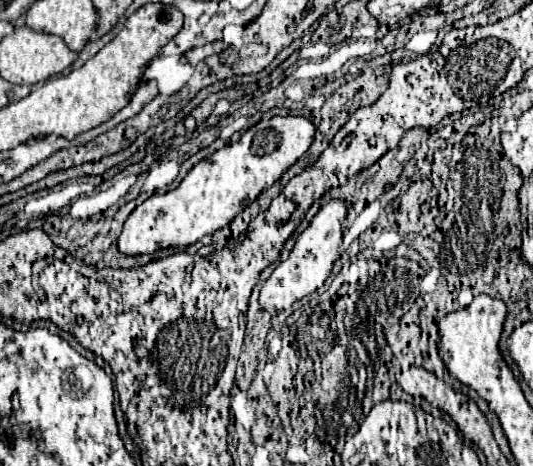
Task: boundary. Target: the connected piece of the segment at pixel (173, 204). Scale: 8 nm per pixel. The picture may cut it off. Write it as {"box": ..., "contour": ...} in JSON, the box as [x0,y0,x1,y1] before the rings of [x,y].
{"box":[119,117,317,255],"contour":[[[271,117],[267,121],[259,121],[251,129],[247,129],[241,139],[233,145],[227,145],[213,155],[199,161],[181,181],[181,185],[165,195],[153,195],[147,201],[143,201],[135,211],[127,217],[123,231],[119,235],[119,251],[123,255],[141,255],[141,253],[153,253],[159,247],[189,247],[195,241],[199,241],[207,233],[215,233],[217,229],[225,227],[233,221],[235,215],[239,215],[245,207],[245,203],[251,199],[257,199],[257,195],[265,189],[269,189],[313,143],[317,133],[317,125],[309,121],[307,117]]]}

